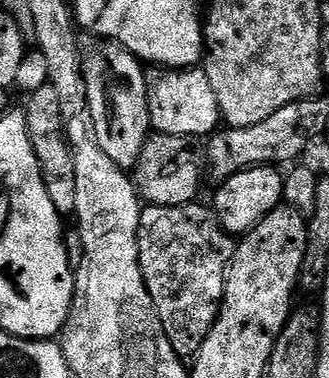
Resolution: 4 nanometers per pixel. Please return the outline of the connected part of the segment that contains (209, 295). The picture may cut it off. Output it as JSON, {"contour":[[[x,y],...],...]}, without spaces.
{"contour":[[[189,204],[187,206],[154,206],[145,205],[140,212],[140,223],[138,224],[138,256],[140,257],[140,267],[142,268],[142,276],[146,288],[150,292],[150,300],[154,300],[154,308],[158,312],[158,316],[162,320],[162,328],[166,328],[166,336],[170,340],[170,344],[174,348],[174,352],[179,358],[185,360],[195,359],[199,354],[202,344],[206,340],[206,336],[212,330],[212,325],[216,323],[216,319],[220,316],[220,307],[224,300],[224,285],[228,279],[228,266],[232,263],[234,253],[233,235],[227,234],[220,227],[220,222],[216,219],[215,213],[207,205]]]}

